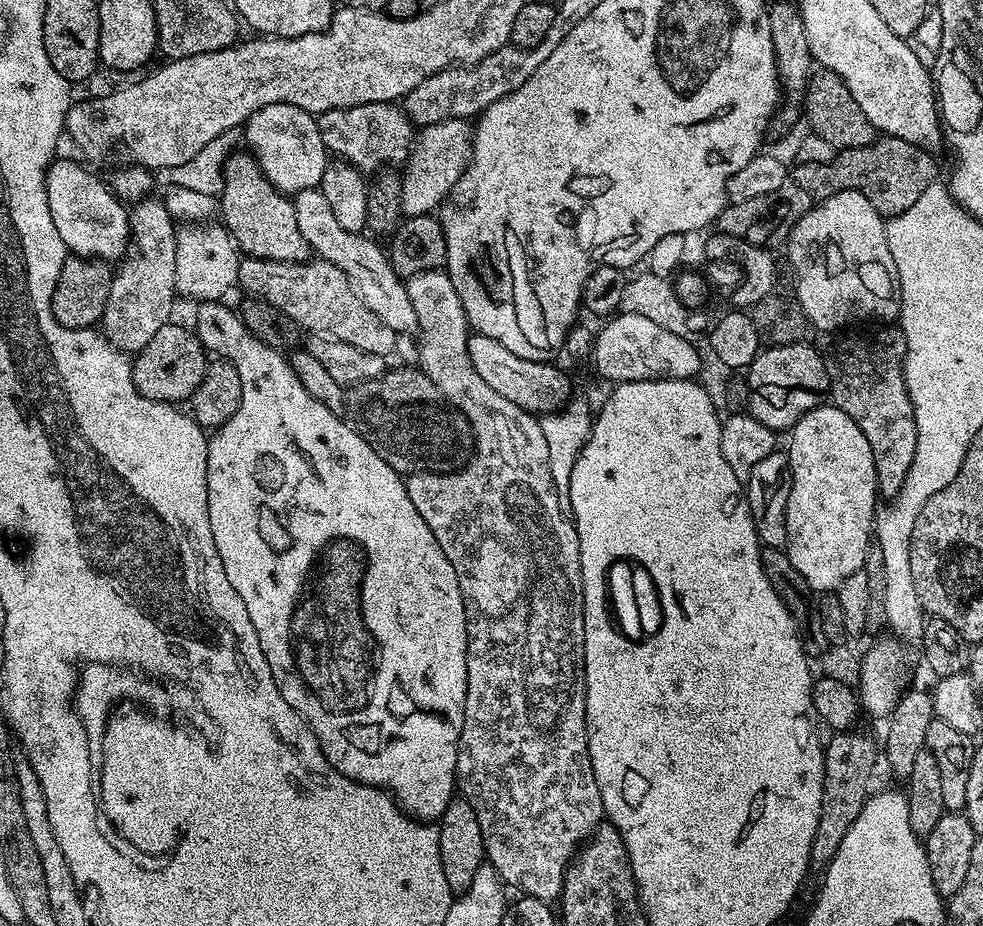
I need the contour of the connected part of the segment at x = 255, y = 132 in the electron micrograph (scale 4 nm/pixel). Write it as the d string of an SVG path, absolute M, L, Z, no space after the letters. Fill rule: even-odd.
M275 104L274 106L262 106L243 125L242 133L248 139L247 147L250 149L261 170L266 174L268 181L275 186L277 192L295 194L302 190L319 188L322 182L322 174L330 166L330 153L322 142L322 134L318 134L316 116L311 112L302 110L298 106L289 104Z

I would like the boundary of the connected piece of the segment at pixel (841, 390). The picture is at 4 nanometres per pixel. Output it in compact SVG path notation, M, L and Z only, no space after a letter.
M898 326L869 328L872 329L861 336L848 336L838 341L832 353L827 353L830 400L837 408L850 414L850 418L858 422L858 430L866 434L866 442L870 442L870 450L874 450L879 491L896 494L904 487L918 442L914 406L904 377L906 338Z

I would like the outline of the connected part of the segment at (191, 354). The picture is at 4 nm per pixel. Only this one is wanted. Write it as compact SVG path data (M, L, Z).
M176 323L164 324L162 330L158 330L158 334L154 334L154 338L150 338L150 342L135 353L131 366L132 381L138 394L163 404L179 405L180 400L191 401L192 395L198 390L207 372L210 356L191 327L183 328Z

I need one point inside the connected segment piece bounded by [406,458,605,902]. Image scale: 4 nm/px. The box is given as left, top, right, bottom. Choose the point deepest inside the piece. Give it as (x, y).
(523, 762)

